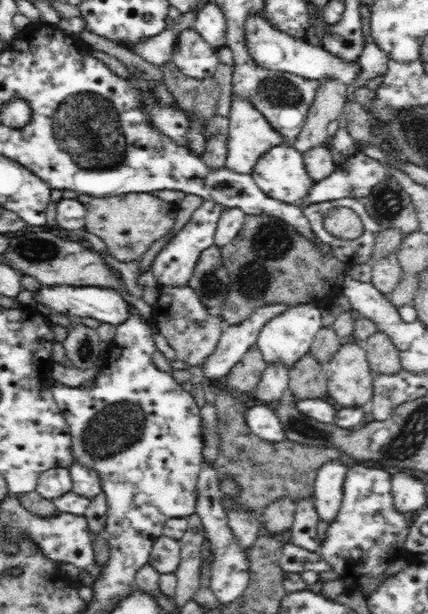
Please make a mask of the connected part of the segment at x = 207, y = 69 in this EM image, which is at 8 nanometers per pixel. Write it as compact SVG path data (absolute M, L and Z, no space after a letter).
M188 28L178 35L172 63L188 77L204 79L213 77L220 61L214 47L195 28Z

